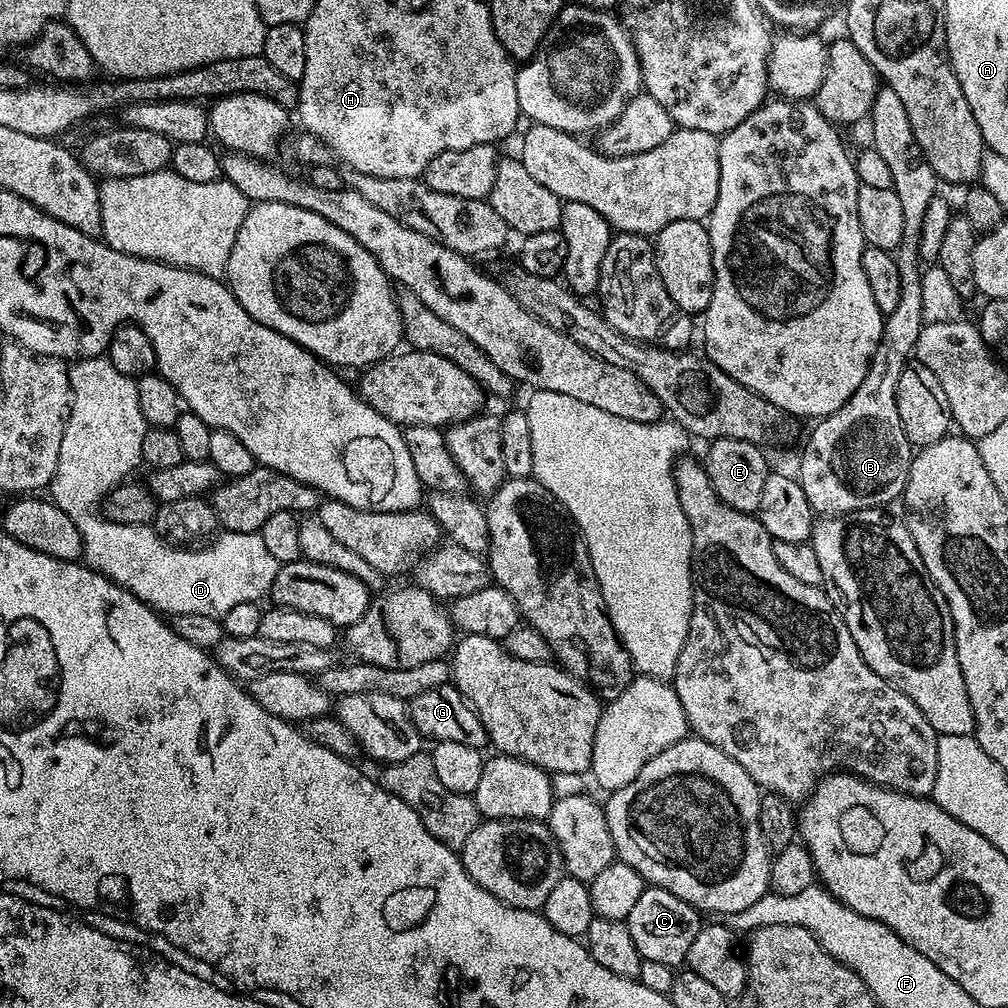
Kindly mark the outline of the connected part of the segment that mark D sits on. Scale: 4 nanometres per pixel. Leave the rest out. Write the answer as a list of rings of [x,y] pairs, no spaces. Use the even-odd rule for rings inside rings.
[[[107,355],[73,363],[69,378],[73,401],[62,434],[62,450],[58,450],[58,470],[50,485],[50,499],[72,519],[74,526],[78,526],[84,546],[83,563],[113,580],[119,588],[137,596],[143,604],[149,604],[169,617],[206,614],[223,618],[234,606],[263,601],[263,596],[265,599],[272,591],[281,563],[270,554],[260,532],[221,531],[209,548],[187,552],[184,546],[177,546],[161,536],[152,524],[123,524],[104,519],[98,511],[104,497],[125,483],[126,478],[131,477],[128,475],[142,464],[142,438],[146,425],[138,406],[136,380],[122,374],[122,370],[108,361]]]

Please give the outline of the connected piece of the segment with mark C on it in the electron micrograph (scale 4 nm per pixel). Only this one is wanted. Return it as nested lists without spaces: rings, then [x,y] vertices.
[[[648,886],[642,898],[634,902],[634,910],[630,910],[626,923],[634,938],[634,946],[638,946],[641,960],[666,962],[666,966],[675,969],[687,961],[690,946],[702,927],[702,916],[694,906],[682,902],[682,898],[661,888]]]

